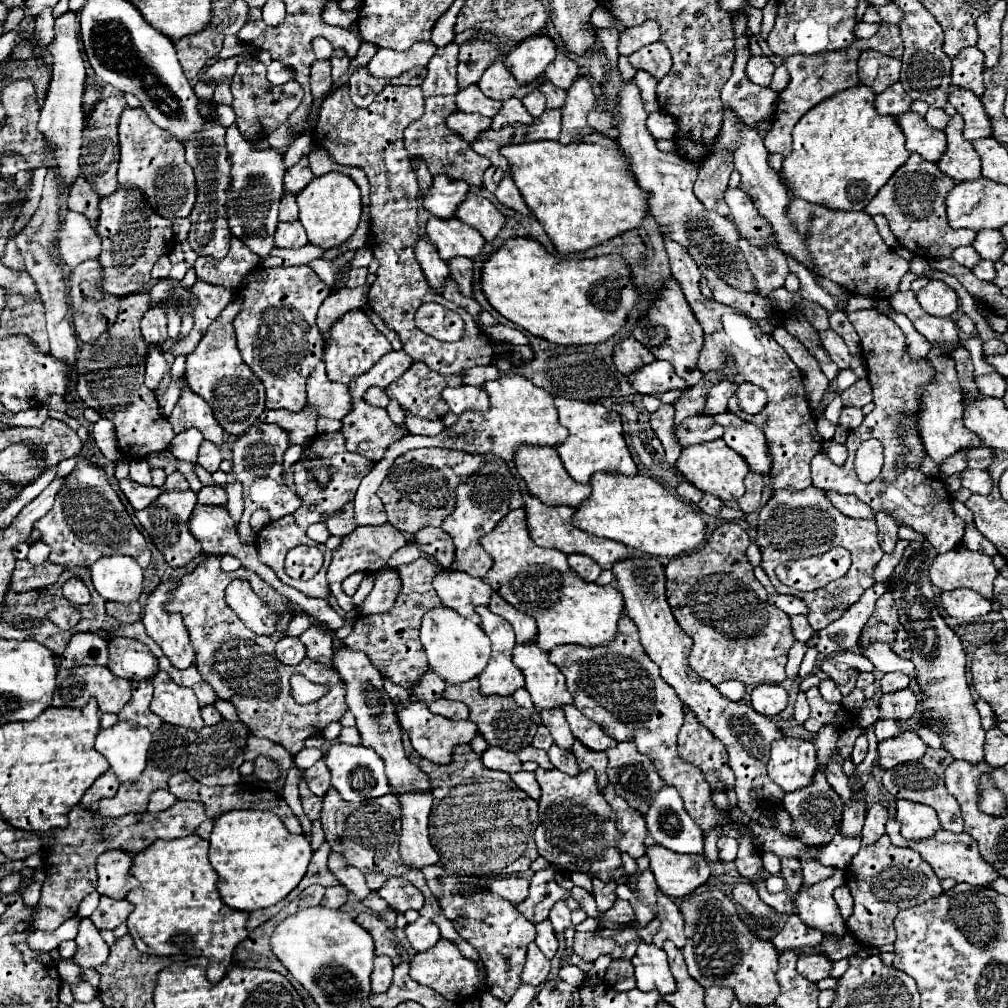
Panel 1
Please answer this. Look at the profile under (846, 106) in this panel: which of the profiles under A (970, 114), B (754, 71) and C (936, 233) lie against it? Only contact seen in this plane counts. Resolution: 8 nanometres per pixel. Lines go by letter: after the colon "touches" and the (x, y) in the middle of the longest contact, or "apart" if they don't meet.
A: apart
B: apart
C: touches (887, 181)

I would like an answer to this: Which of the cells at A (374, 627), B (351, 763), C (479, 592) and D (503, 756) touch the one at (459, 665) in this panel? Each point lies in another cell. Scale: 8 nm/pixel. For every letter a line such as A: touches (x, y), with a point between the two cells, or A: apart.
A: touches (419, 635)
B: apart
C: touches (460, 615)
D: apart

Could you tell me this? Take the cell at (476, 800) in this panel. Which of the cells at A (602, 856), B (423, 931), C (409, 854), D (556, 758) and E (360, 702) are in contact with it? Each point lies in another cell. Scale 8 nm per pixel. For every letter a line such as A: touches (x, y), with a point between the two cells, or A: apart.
A: touches (535, 828)
B: apart
C: touches (428, 828)
D: apart
E: touches (425, 775)

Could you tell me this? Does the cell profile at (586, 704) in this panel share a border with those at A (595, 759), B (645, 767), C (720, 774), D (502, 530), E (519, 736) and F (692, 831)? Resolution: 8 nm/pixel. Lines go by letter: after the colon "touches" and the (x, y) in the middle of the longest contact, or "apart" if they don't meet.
A: apart
B: touches (645, 755)
C: touches (685, 759)
D: touches (594, 645)
E: apart
F: touches (684, 807)

